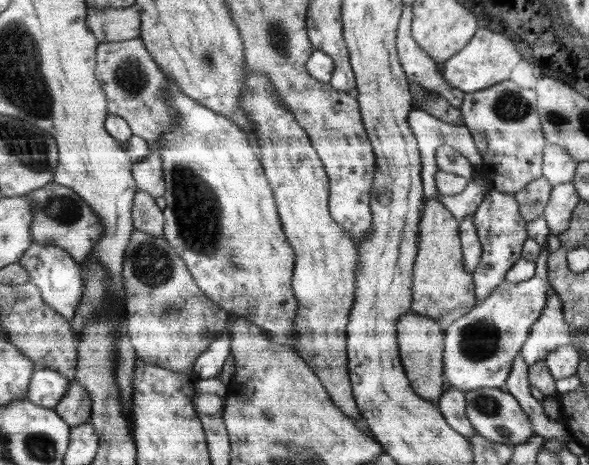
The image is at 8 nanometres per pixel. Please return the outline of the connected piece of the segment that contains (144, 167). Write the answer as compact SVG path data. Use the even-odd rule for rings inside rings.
M151 152L144 160L133 163L132 177L139 190L158 198L165 193L163 164L158 152Z

